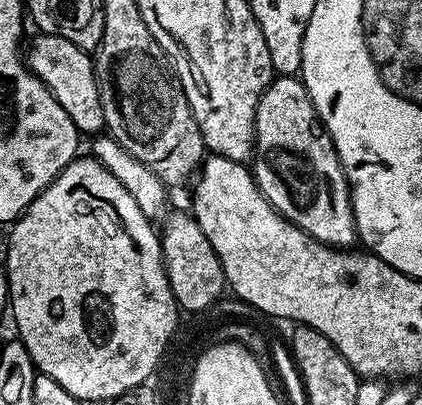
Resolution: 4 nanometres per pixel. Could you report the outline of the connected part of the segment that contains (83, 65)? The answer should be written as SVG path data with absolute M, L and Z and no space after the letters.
M33 34L32 44L26 47L28 70L33 71L48 86L50 93L70 113L77 132L92 131L100 133L105 130L104 114L100 104L98 81L96 80L96 64L89 52L83 51L74 41L66 41L66 37L57 35Z

